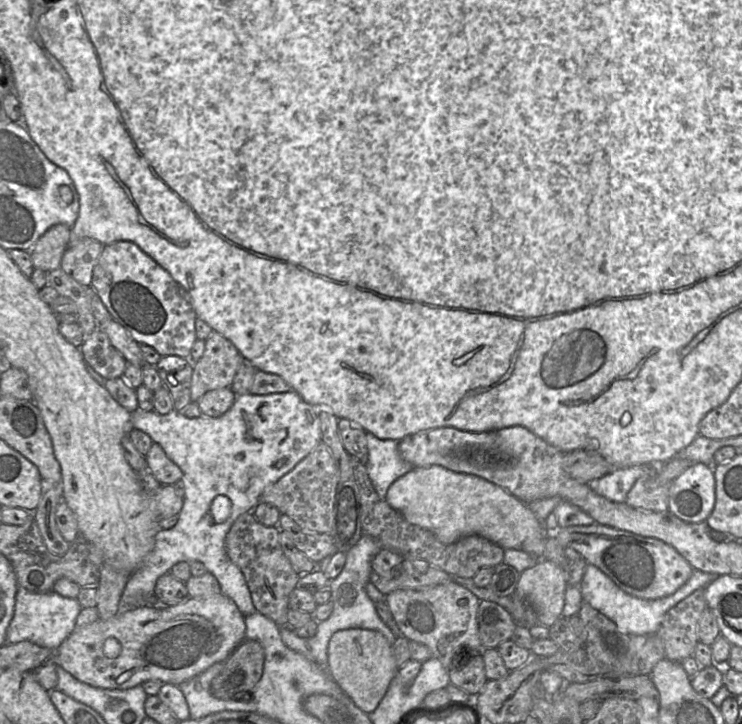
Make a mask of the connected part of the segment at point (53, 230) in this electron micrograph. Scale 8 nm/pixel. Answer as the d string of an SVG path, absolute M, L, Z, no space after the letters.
M57 224L49 228L29 250L34 268L50 272L60 267L63 254L71 244L71 228Z

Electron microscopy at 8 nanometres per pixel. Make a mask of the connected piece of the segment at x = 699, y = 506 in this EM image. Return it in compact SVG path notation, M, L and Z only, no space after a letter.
M693 463L672 481L668 512L687 522L704 522L715 506L713 467Z

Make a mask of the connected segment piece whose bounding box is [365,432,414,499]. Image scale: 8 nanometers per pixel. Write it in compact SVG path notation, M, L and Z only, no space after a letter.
M366 432L366 441L368 459L365 467L377 494L385 499L391 484L414 467L402 459L398 441L380 439L370 432Z

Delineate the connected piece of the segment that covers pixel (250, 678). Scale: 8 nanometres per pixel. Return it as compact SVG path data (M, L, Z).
M245 639L225 660L222 671L211 681L210 692L218 699L233 699L235 694L250 692L260 681L264 670L265 653L258 641Z

